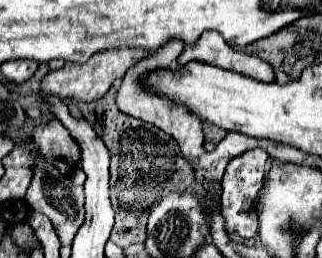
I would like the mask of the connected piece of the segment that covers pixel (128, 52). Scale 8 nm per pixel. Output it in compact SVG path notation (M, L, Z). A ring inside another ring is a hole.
M121 48L121 50L105 50L101 54L93 54L93 58L89 58L89 62L85 64L77 64L77 62L65 62L63 68L59 70L53 70L49 72L43 82L41 82L41 92L47 92L47 94L55 94L63 100L71 98L75 102L91 102L91 100L97 100L101 98L109 88L111 84L117 80L117 78L123 78L125 72L141 58L145 58L147 52L145 50L139 50L139 48Z

